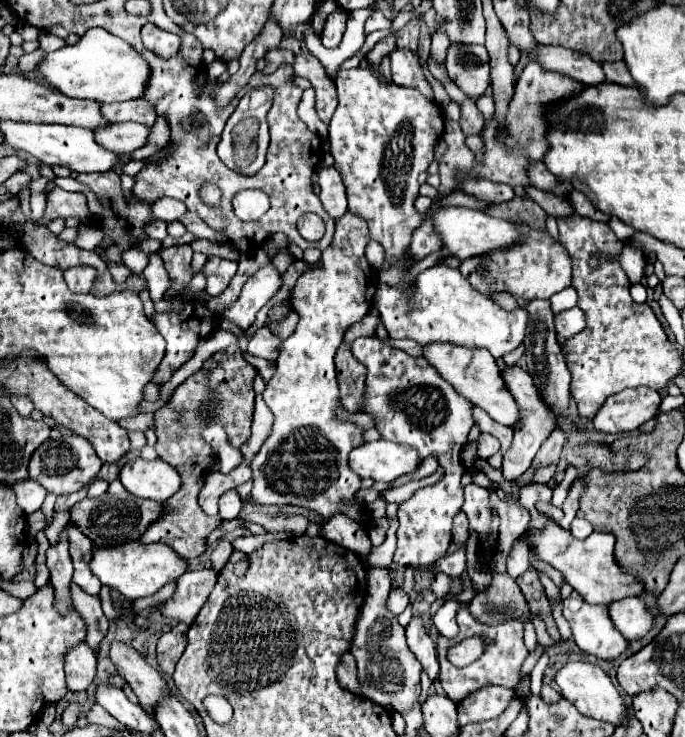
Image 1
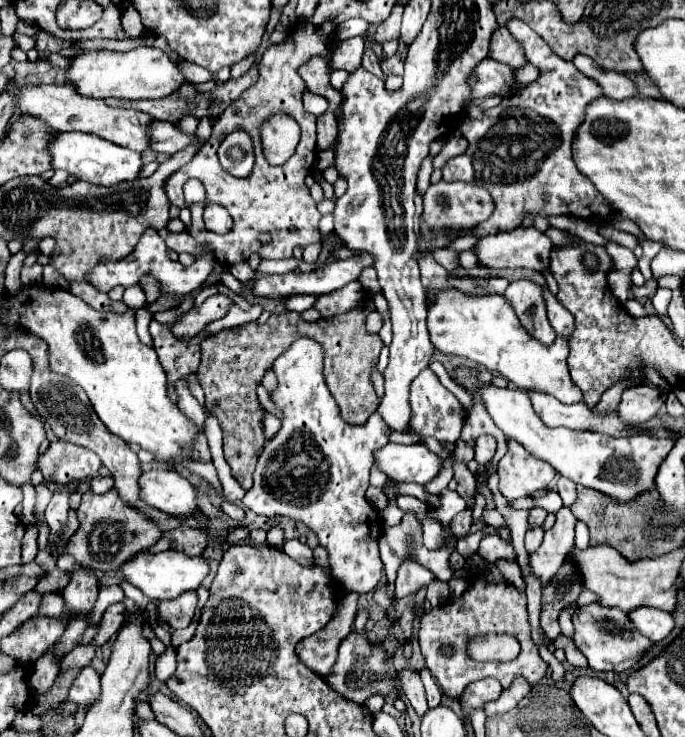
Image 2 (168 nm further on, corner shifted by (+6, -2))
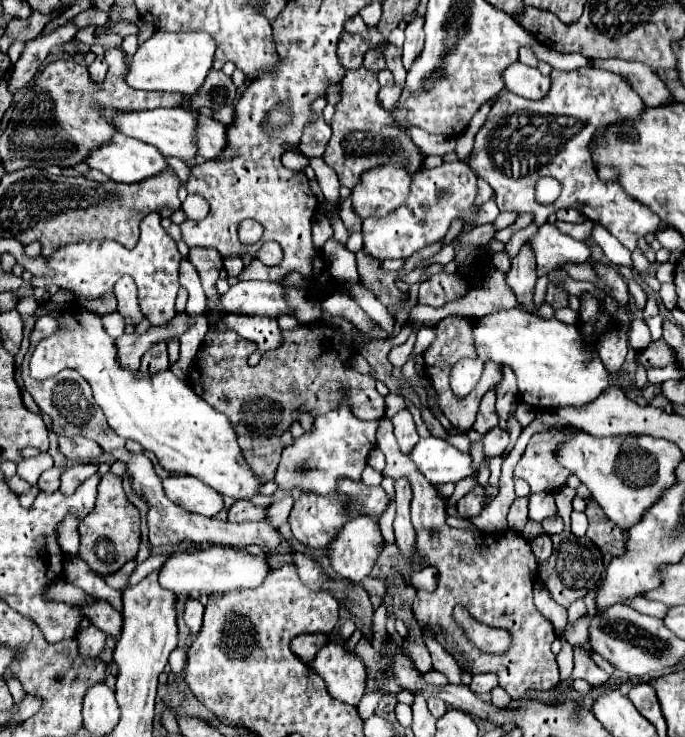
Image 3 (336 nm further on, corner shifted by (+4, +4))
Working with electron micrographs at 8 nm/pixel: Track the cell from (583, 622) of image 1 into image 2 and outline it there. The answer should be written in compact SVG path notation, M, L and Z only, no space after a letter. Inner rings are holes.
M591 603L585 607L577 607L571 615L571 621L575 627L573 633L575 647L587 657L589 667L595 671L617 671L617 673L627 671L641 659L643 651L651 647L651 641L633 629L633 625L629 623L627 615L621 609Z

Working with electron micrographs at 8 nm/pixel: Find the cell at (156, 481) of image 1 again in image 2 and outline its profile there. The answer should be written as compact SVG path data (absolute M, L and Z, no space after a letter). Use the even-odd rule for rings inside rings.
M151 469L139 477L139 497L163 513L199 511L195 487L177 471Z

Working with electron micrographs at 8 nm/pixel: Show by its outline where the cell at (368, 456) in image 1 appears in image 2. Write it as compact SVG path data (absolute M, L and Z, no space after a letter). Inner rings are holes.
M387 443L377 453L373 453L373 461L391 481L407 481L419 485L431 481L441 469L441 459L433 455L423 443Z

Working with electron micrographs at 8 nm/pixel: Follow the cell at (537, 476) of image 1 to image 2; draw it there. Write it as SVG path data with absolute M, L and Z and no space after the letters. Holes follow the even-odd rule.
M509 441L507 453L499 461L499 491L505 499L531 497L535 491L545 489L555 477L555 469L541 459L535 459L521 443Z

